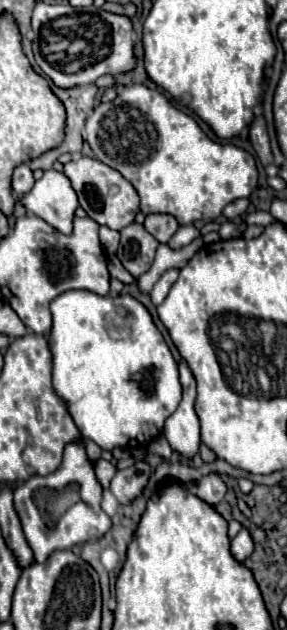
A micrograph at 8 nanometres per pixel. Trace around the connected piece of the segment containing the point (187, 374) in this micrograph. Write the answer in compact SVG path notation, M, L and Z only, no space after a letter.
M185 359L179 361L179 375L183 385L183 399L175 413L165 421L163 435L169 445L183 457L193 457L199 451L199 421L193 409L195 403L195 377Z

